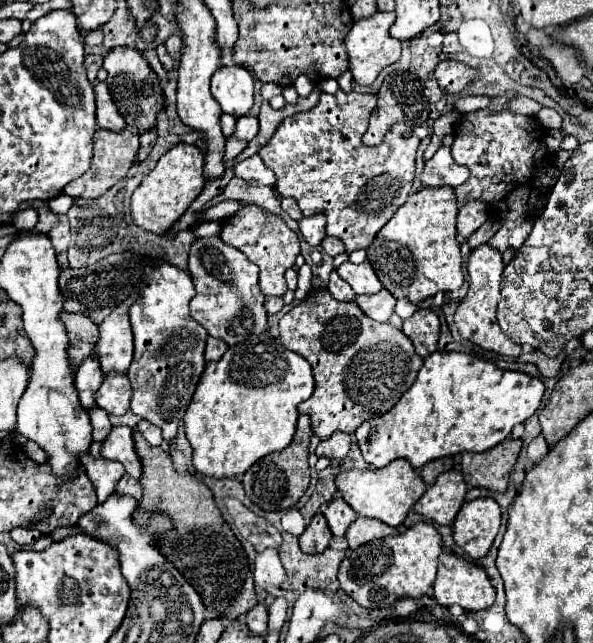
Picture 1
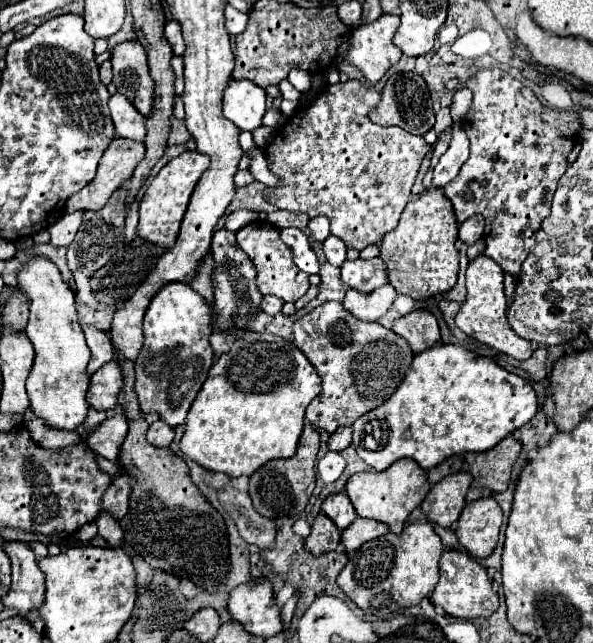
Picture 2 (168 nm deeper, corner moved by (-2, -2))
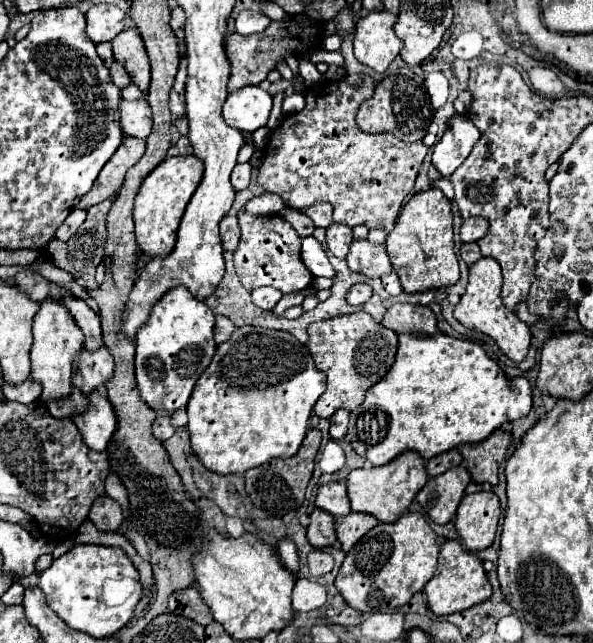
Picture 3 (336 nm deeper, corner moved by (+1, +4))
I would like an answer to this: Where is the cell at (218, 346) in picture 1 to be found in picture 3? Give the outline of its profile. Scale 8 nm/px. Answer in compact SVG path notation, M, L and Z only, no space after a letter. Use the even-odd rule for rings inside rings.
M217 317L215 319L215 343L223 343L223 341L229 341L231 333L235 331L235 325L227 319L227 317Z

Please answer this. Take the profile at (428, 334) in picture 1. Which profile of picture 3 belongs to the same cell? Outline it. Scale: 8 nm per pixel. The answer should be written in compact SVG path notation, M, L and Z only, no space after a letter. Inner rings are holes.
M397 303L387 309L381 325L393 329L395 333L425 333L425 335L437 333L435 315L429 307L423 305Z

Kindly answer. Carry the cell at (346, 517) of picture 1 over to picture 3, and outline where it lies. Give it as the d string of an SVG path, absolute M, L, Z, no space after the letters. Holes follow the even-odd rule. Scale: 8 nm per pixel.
M343 481L321 485L319 491L317 491L315 503L317 503L317 507L331 513L333 517L341 517L341 515L347 515L351 511L349 497L347 497L347 487L345 487Z

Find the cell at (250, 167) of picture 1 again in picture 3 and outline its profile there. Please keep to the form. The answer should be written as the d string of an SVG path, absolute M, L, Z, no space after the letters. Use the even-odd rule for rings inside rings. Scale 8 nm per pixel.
M237 163L233 173L231 173L231 183L237 191L245 189L249 185L249 175L251 175L251 163Z

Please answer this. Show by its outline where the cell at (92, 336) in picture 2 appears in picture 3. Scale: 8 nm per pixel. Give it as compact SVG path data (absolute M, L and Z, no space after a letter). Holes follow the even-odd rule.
M57 295L55 299L61 299L65 303L69 313L77 321L77 325L83 329L83 333L85 333L85 349L89 349L89 351L99 349L103 345L99 315L81 299L63 299L61 295Z

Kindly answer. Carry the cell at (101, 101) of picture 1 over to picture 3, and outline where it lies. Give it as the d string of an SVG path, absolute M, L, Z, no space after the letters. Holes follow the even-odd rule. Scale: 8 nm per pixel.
M137 99L137 101L121 101L119 105L119 115L121 115L121 129L129 137L139 137L147 139L151 133L151 107L147 105L147 99Z

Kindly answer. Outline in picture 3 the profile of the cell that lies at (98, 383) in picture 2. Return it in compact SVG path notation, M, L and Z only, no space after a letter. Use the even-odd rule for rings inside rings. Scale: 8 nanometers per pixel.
M101 347L93 353L83 351L77 359L77 375L73 377L73 385L81 389L85 395L91 395L95 389L111 381L113 369L115 363L107 347Z

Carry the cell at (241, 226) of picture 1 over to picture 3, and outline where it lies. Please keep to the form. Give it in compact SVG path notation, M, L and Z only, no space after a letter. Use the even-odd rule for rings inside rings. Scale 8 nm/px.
M239 211L237 217L239 217L241 239L233 257L237 275L245 289L253 291L255 287L269 285L283 293L293 293L311 287L313 275L303 265L299 255L301 241L297 237L297 231L287 221L283 221L277 215L249 215L243 211Z

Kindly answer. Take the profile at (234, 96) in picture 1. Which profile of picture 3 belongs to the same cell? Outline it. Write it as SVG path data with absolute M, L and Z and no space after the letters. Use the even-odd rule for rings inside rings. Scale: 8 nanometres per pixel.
M247 85L227 95L223 105L223 117L231 127L243 133L253 133L259 127L267 125L271 105L273 99L267 91L257 85Z

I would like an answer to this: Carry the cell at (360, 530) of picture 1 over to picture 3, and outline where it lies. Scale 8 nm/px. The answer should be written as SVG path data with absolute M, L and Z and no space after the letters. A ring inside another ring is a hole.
M351 511L345 517L339 517L335 521L335 531L337 531L337 539L341 543L341 549L347 553L369 529L373 529L379 521L369 515L369 513L355 513Z

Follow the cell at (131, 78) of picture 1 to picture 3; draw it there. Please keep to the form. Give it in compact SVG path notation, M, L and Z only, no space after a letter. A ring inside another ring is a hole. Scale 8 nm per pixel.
M131 27L127 31L121 31L111 43L113 59L127 69L131 83L135 83L145 93L149 89L149 57L139 29Z

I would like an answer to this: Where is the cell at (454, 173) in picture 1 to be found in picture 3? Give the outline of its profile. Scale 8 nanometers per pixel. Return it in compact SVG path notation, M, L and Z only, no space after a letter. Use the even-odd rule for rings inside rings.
M451 117L447 131L433 147L433 165L437 171L443 177L451 177L451 173L467 159L479 135L479 129L467 117Z

